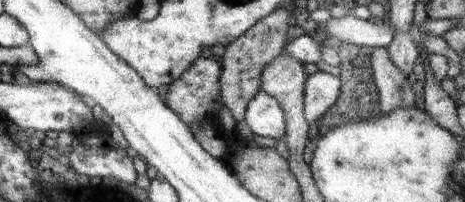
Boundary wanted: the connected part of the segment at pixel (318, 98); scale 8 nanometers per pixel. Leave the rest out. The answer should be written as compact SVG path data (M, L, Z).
M324 71L306 76L303 92L303 116L306 122L316 122L336 100L340 79Z

